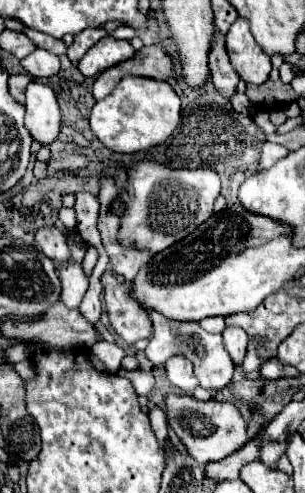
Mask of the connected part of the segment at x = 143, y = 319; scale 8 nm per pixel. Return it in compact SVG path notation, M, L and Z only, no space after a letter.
M107 268L101 276L103 296L109 320L113 330L127 342L133 344L141 338L149 338L151 334L151 320L149 314L131 294L131 286L121 282L119 278Z

